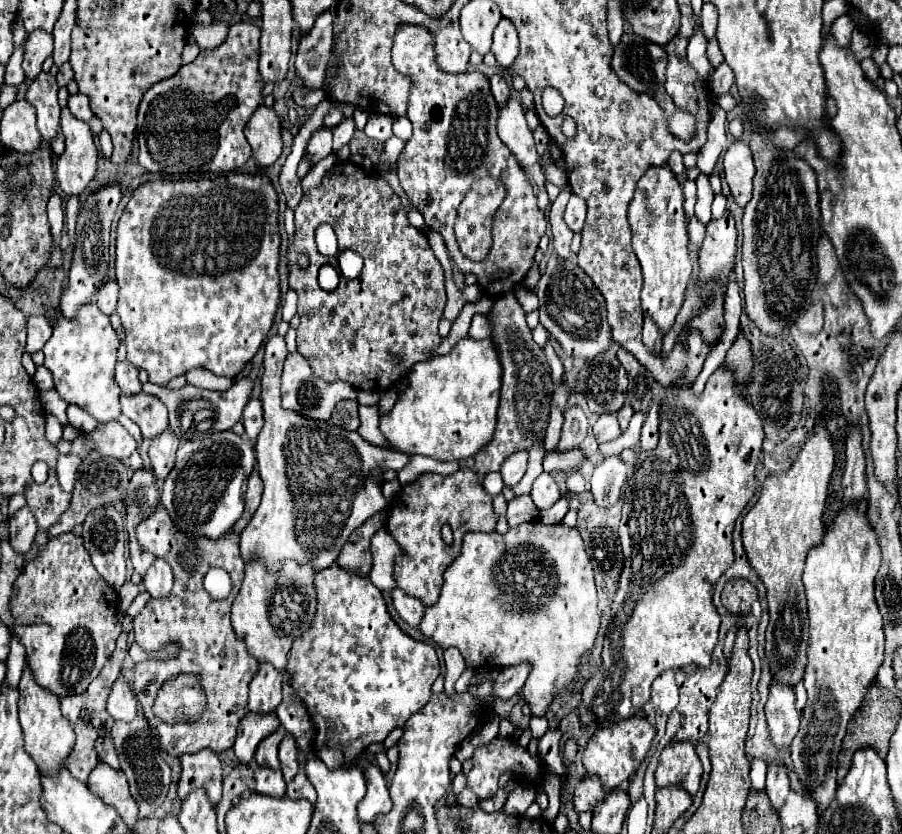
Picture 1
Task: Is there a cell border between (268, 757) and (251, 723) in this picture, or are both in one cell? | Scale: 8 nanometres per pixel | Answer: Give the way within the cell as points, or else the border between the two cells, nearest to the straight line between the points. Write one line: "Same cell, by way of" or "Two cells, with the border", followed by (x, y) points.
Two cells, with the border (254, 761), (258, 744), (261, 744), (262, 740), (265, 740), (271, 733), (278, 730), (281, 725)

